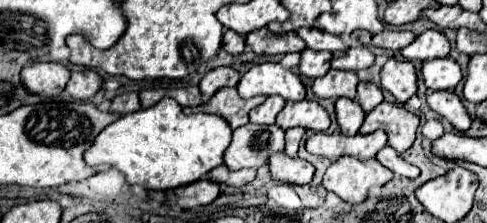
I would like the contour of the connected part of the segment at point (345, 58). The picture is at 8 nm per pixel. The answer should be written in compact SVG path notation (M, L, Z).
M351 47L345 53L339 53L331 61L331 69L341 69L341 71L359 71L367 69L373 65L375 55L367 47Z

